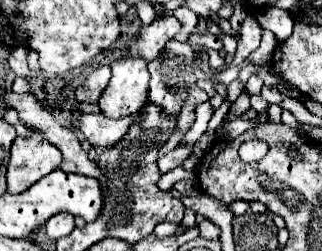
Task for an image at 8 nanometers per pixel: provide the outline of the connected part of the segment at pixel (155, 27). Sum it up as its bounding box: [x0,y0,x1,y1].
[126,16,180,62]

